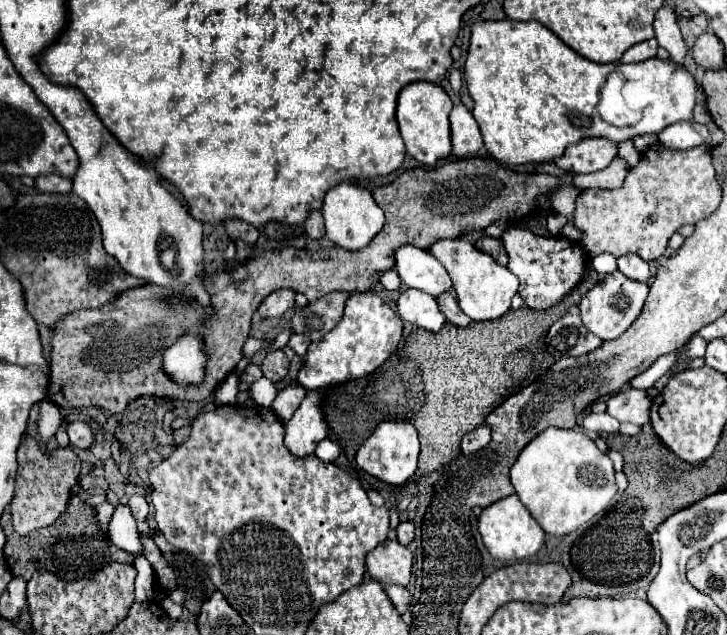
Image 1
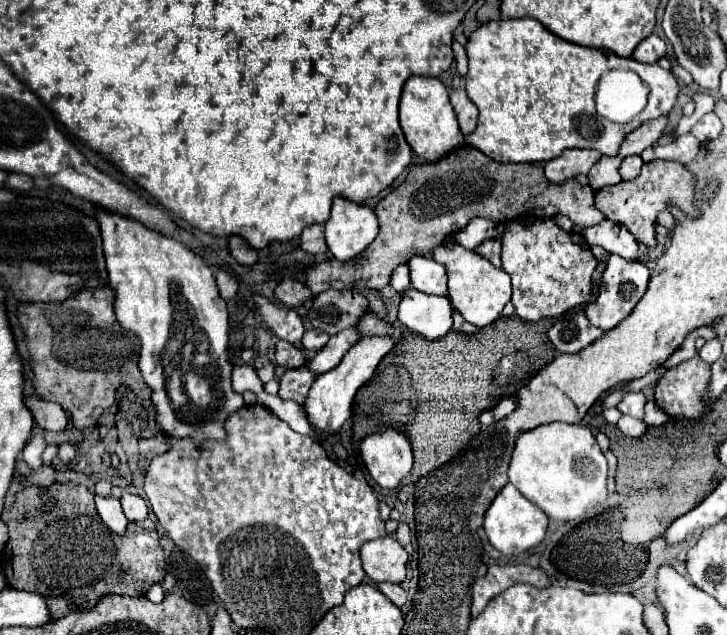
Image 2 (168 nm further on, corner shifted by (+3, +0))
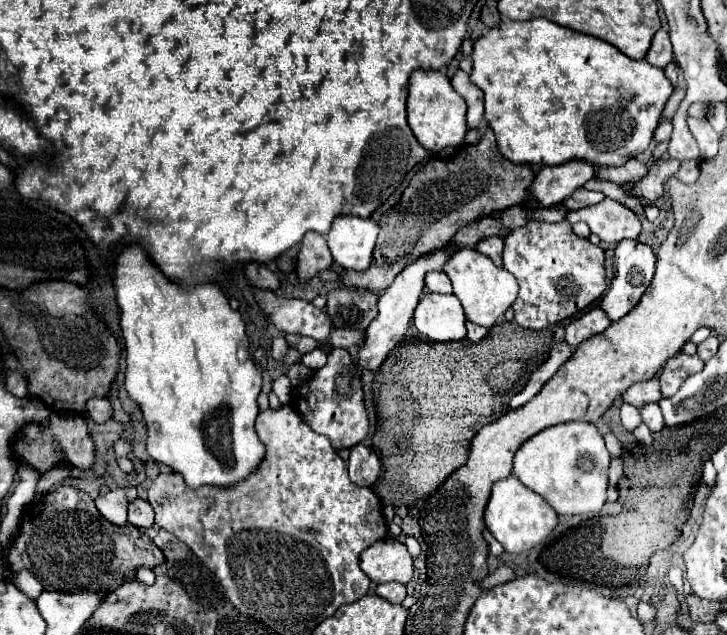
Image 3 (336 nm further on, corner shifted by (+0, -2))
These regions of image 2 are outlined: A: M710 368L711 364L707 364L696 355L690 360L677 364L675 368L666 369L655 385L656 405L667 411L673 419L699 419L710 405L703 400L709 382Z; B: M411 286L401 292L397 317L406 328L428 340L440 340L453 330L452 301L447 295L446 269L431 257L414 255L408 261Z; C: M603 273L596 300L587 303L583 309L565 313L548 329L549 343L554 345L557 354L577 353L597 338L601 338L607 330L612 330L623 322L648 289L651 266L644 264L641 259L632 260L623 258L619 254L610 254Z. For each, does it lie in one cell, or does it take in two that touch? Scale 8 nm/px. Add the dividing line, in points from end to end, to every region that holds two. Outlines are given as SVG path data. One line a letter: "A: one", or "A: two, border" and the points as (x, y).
A: one
B: two, border (411, 284), (419, 291), (429, 294), (446, 295)
C: two, border (583, 308), (587, 319), (604, 332)

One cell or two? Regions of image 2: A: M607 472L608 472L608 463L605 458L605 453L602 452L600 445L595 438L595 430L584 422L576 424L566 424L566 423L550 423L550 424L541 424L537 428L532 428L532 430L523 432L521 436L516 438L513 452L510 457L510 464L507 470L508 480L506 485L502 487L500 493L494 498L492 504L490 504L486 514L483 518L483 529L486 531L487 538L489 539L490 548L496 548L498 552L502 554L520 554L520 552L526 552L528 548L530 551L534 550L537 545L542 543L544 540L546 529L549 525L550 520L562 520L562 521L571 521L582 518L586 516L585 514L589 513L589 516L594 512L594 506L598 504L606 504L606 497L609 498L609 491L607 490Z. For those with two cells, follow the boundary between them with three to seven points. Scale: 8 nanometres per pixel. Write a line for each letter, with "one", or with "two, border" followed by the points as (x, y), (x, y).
A: two, border (509, 480), (529, 499), (549, 516)

